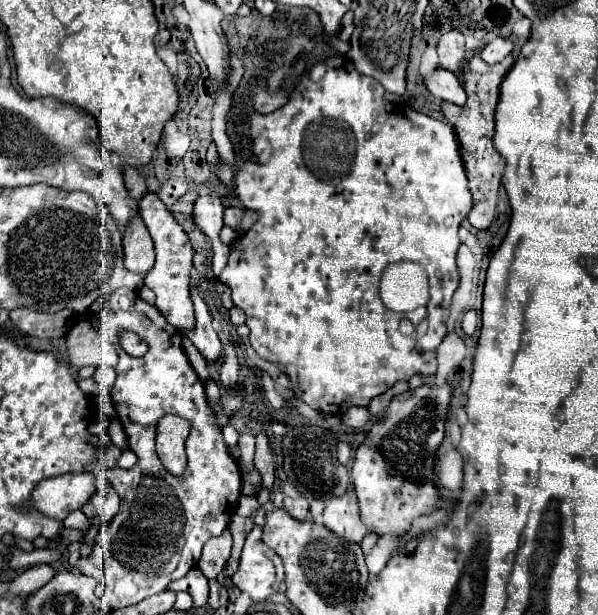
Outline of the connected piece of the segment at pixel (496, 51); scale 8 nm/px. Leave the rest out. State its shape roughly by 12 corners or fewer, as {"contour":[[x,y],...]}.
{"contour":[[507,38],[491,40],[481,58],[487,64],[501,62],[513,50]]}

